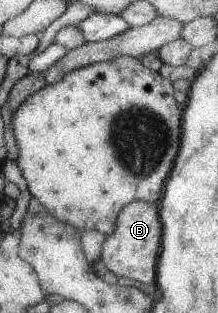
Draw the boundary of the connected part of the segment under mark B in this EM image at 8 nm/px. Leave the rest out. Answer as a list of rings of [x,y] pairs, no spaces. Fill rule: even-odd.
[[[142,200],[124,204],[115,219],[115,228],[105,236],[100,245],[99,259],[105,268],[117,277],[128,277],[132,281],[140,281],[144,285],[155,283],[156,260],[159,256],[161,242],[161,225],[157,203]]]

